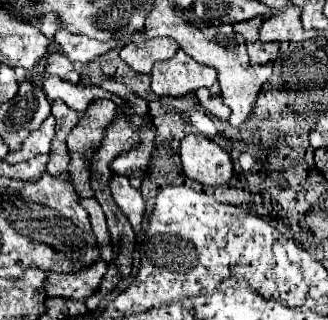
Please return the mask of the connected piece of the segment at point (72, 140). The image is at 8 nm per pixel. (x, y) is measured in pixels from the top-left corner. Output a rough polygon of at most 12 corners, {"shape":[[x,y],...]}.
{"shape":[[96,100],[66,138],[70,180],[92,196],[90,158],[116,116],[112,100]]}

